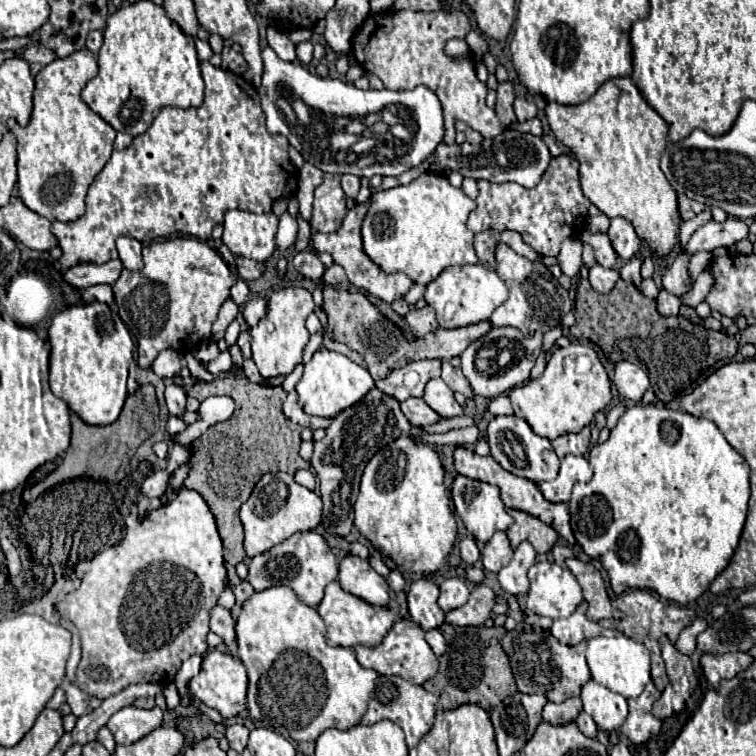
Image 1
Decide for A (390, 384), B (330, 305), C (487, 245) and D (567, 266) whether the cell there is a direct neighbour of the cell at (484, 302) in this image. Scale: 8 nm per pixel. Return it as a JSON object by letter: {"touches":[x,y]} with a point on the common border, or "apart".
{"A":"apart","B":{"touches":[464,325]},"C":{"touches":[485,266]},"D":"apart"}

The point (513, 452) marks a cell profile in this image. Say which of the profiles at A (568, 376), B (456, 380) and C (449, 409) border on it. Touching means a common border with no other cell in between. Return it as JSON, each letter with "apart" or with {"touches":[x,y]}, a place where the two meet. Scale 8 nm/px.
{"A":{"touches":[532,427]},"B":"apart","C":"apart"}

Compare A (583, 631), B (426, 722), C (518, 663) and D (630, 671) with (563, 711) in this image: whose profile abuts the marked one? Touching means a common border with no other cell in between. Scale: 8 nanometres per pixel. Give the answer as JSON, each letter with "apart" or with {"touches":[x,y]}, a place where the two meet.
{"A":"apart","B":"apart","C":{"touches":[563,700]},"D":"apart"}

